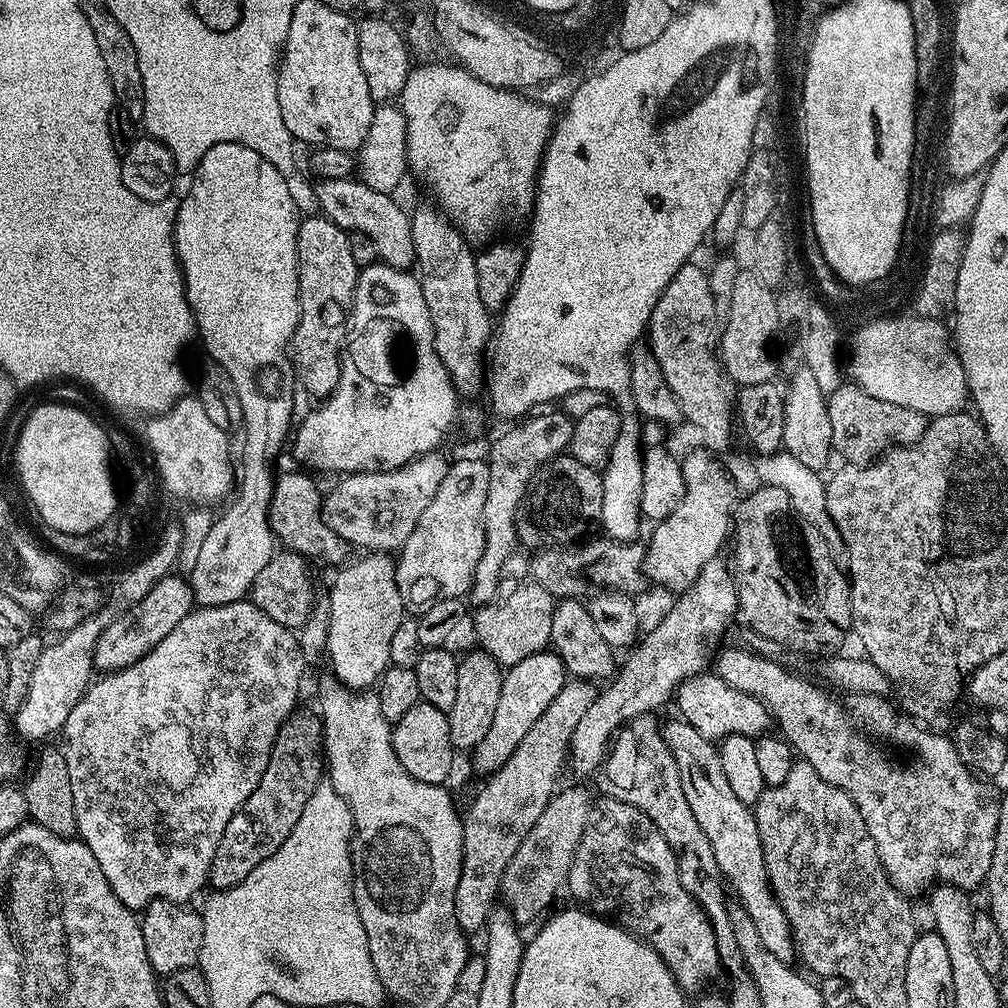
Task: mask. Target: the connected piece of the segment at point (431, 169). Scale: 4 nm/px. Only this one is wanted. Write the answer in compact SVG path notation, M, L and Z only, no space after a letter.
M424 62L424 65L413 67L412 73L408 75L408 81L406 82L406 86L402 90L402 94L398 98L399 107L404 110L404 117L408 119L408 125L406 126L406 154L408 155L408 167L410 169L411 175L416 175L418 179L425 180L428 183L428 188L430 191L436 195L435 203L438 205L439 211L443 213L443 215L447 216L449 220L452 221L453 224L456 225L457 228L460 229L460 233L464 236L464 239L471 242L473 245L480 246L485 243L489 238L487 236L492 236L496 231L499 230L503 224L508 224L511 220L524 220L527 221L529 217L531 217L532 209L536 203L536 185L538 183L538 177L540 174L540 165L544 159L544 151L548 148L548 139L552 136L552 130L554 127L554 115L552 116L552 112L548 108L543 108L540 104L535 104L532 100L527 100L527 95L521 94L516 90L505 90L503 88L495 88L494 86L487 84L486 82L482 82L479 80L477 76L474 74L470 74L466 71L465 68L457 66L455 63L447 62L448 64L428 64L432 62Z

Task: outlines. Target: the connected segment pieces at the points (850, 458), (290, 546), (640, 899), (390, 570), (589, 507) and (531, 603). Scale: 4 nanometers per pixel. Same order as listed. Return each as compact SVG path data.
M851 382L841 383L838 390L827 393L828 413L832 446L850 464L870 464L884 455L890 448L901 444L912 444L920 439L926 427L926 418L918 410L906 406L894 406L894 402L882 402L866 394L858 385Z
M284 472L275 477L268 507L268 525L272 528L272 535L287 551L296 552L309 561L325 560L335 566L343 565L346 560L344 555L350 552L349 545L325 523L321 516L322 492L307 476L309 473L304 472Z
M611 798L598 799L591 805L585 830L582 831L581 841L578 842L577 852L570 866L566 892L573 896L577 905L587 911L603 916L626 929L632 936L643 940L662 958L672 972L672 976L685 993L696 994L707 989L712 976L721 975L718 946L714 938L714 930L698 902L682 886L676 855L672 848L662 838L658 826L642 814L634 806L621 800Z
M369 551L361 560L356 560L345 563L339 569L340 572L332 580L332 589L326 592L328 601L330 602L330 630L328 631L328 647L326 649L326 660L332 663L330 668L331 675L335 676L345 688L349 690L368 690L379 681L380 677L384 675L386 669L390 666L390 642L394 639L394 633L398 630L398 626L406 618L406 609L402 602L402 594L398 590L398 582L396 581L396 560L387 552Z
M561 454L540 467L516 515L516 538L533 550L559 549L572 546L592 527L600 524L602 514L603 482L601 473L590 466L582 466L571 454Z
M514 554L506 558L498 582L498 594L488 604L481 604L476 611L476 640L497 664L511 666L530 658L530 654L545 651L551 645L550 622L554 598L533 577L529 557Z

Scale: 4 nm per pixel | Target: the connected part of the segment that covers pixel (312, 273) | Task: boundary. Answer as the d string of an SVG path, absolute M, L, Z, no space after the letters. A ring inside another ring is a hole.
M323 214L315 216L304 216L300 221L300 229L298 230L298 238L296 239L296 269L298 270L298 286L300 287L300 321L294 330L292 340L288 343L288 358L292 362L292 374L297 385L300 384L312 396L320 396L319 398L328 397L331 392L338 386L338 378L340 377L340 358L344 351L344 346L350 331L350 313L352 311L352 299L356 297L356 277L358 269L354 262L353 256L350 254L350 242L348 241L349 233L340 228Z

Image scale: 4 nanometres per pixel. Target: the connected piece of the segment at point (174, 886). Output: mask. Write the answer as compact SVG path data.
M245 598L226 606L197 607L138 662L128 668L121 668L119 672L101 675L100 681L97 679L89 683L87 692L76 703L74 710L70 710L70 718L66 718L62 729L62 751L66 758L66 770L70 770L70 791L74 794L76 836L86 846L90 846L90 854L98 858L98 866L102 866L102 874L106 874L110 890L118 894L126 907L143 910L152 900L169 900L175 904L187 905L191 901L188 899L200 887L208 884L208 871L214 862L214 850L218 850L218 842L222 842L226 822L234 818L246 798L250 798L250 794L254 794L254 790L262 782L262 774L270 762L278 730L297 711L296 700L301 699L300 679L305 667L297 637L289 629L274 622L270 614L258 610L251 599Z

